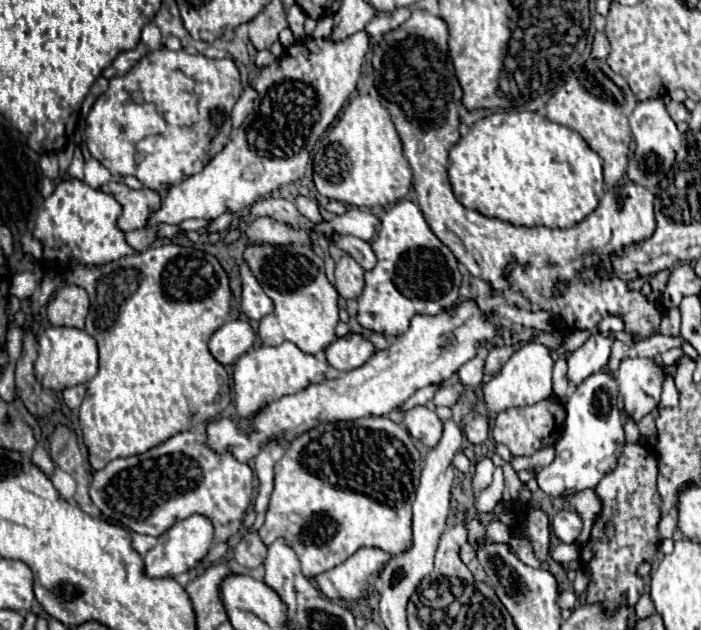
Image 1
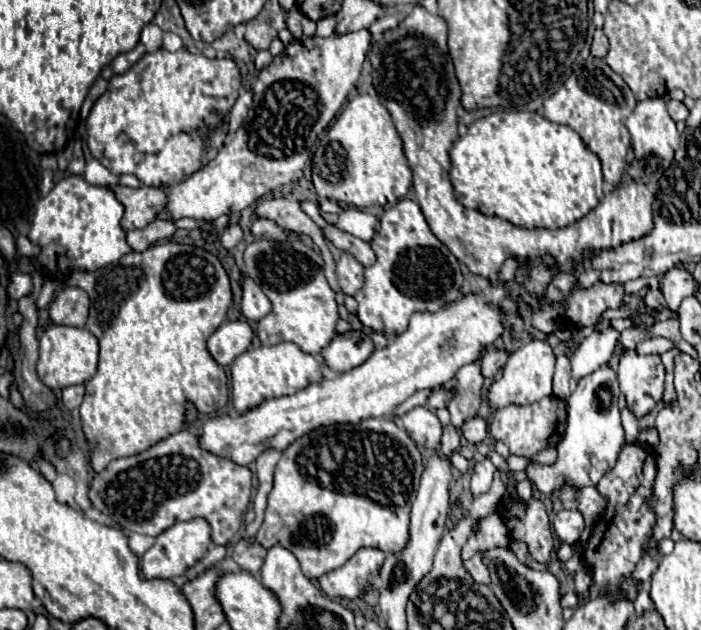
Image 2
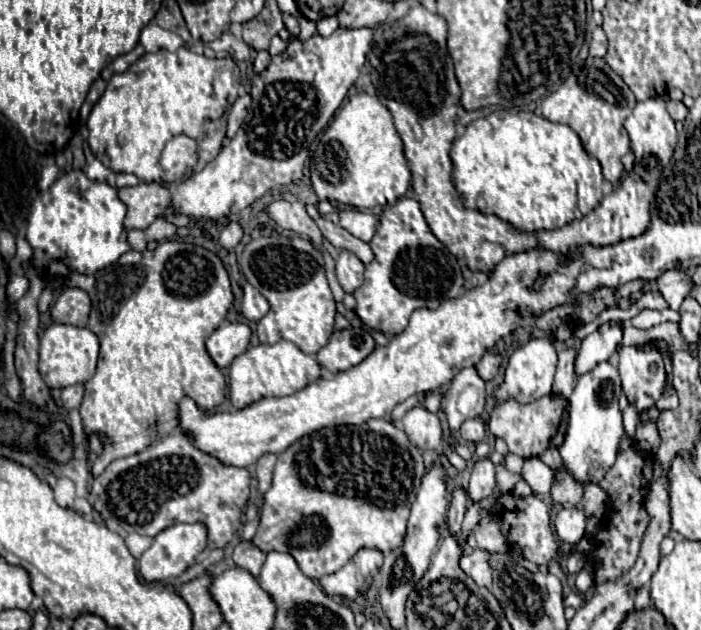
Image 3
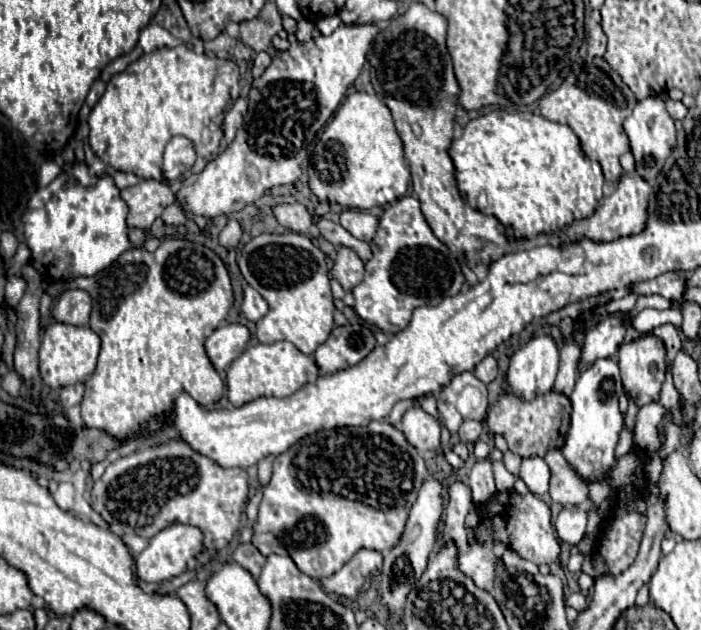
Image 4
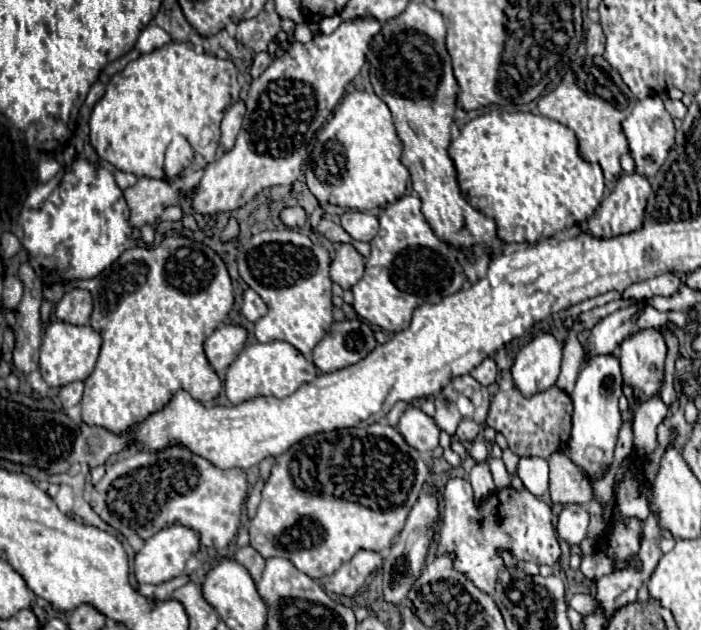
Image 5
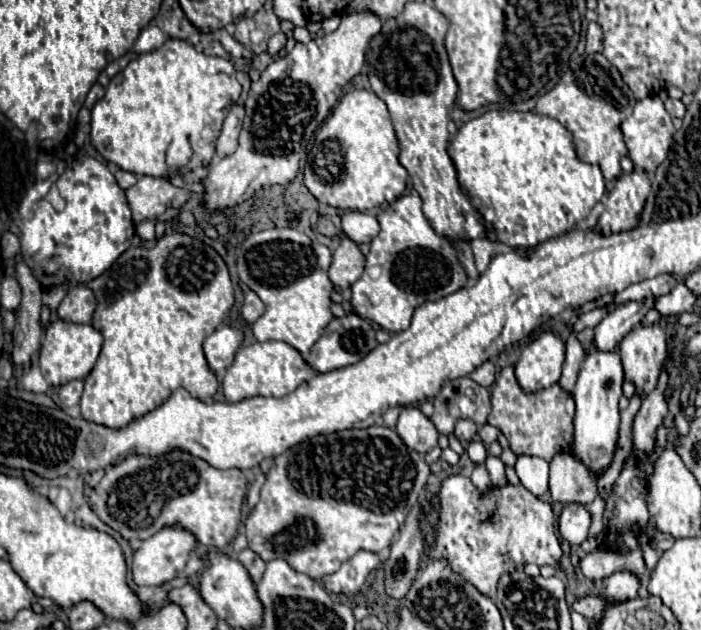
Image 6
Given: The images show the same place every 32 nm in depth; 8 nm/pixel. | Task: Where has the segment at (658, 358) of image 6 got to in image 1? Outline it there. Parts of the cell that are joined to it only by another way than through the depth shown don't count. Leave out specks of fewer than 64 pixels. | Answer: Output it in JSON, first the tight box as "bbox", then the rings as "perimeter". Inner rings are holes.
{"bbox":[616,358,662,422],"perimeter":[[[626,358],[620,364],[616,382],[624,398],[624,412],[634,422],[640,422],[660,402],[662,366],[658,358]]]}

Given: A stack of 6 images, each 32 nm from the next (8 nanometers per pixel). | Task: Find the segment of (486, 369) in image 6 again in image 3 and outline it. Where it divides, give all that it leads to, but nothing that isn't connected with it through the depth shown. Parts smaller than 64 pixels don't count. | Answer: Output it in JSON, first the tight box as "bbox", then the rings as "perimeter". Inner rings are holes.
{"bbox":[476,352,504,380],"perimeter":[[[486,352],[484,358],[480,360],[480,364],[476,364],[476,366],[478,366],[478,374],[480,374],[484,380],[492,380],[492,378],[496,376],[502,360],[504,360],[504,358],[502,358],[500,354],[496,354],[496,352]]]}

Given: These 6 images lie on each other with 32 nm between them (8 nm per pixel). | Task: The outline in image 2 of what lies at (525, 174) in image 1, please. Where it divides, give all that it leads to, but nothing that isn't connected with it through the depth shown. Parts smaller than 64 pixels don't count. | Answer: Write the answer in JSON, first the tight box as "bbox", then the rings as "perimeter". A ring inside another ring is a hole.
{"bbox":[450,109,604,228],"perimeter":[[[498,109],[486,118],[476,120],[468,126],[468,134],[454,142],[450,162],[450,182],[460,204],[482,214],[494,214],[520,228],[570,226],[594,210],[603,194],[604,178],[598,157],[588,150],[572,128],[554,124],[536,112]]]}

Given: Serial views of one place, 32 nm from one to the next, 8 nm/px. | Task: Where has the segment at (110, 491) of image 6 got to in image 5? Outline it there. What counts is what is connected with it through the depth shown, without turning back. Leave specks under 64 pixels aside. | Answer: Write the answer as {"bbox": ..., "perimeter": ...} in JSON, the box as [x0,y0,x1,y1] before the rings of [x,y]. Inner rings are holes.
{"bbox":[90,444,248,550],"perimeter":[[[170,444],[168,448],[162,448],[160,452],[136,450],[128,456],[118,458],[114,464],[108,464],[106,474],[92,488],[90,502],[92,502],[94,512],[104,522],[108,522],[114,530],[122,532],[124,536],[136,534],[136,536],[146,540],[166,526],[182,524],[182,526],[198,530],[202,536],[202,544],[206,548],[220,550],[220,548],[226,548],[238,532],[242,506],[246,502],[246,496],[248,496],[248,482],[246,482],[244,470],[240,470],[240,468],[230,468],[230,470],[216,468],[210,460],[196,456],[194,452],[184,448],[182,444]]]}

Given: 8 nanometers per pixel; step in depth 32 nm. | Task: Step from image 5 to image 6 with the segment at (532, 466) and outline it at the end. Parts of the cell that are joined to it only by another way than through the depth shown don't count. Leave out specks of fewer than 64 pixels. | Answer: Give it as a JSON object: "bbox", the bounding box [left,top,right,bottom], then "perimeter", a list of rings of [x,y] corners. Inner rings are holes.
{"bbox":[516,456,548,496],"perimeter":[[[520,456],[516,462],[516,474],[522,486],[534,496],[542,496],[544,492],[548,492],[546,462],[526,462],[526,456]]]}

